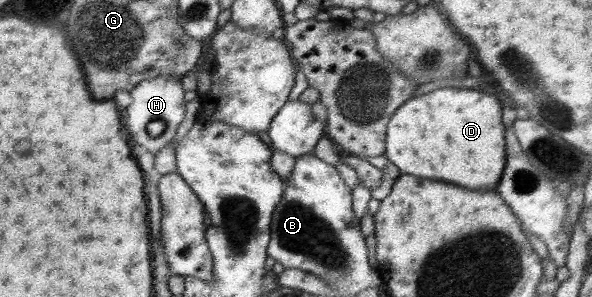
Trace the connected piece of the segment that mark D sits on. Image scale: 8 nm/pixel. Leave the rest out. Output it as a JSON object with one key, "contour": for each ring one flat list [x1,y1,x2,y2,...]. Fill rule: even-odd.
{"contour":[[439,88,409,98,386,127,385,157,401,174,449,181,475,191,493,191,505,169,501,103,483,91]]}

